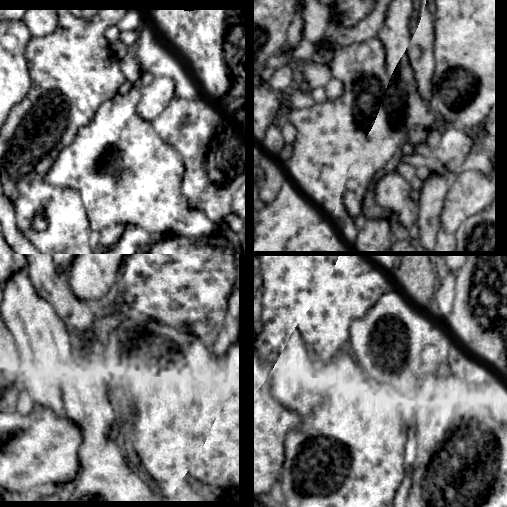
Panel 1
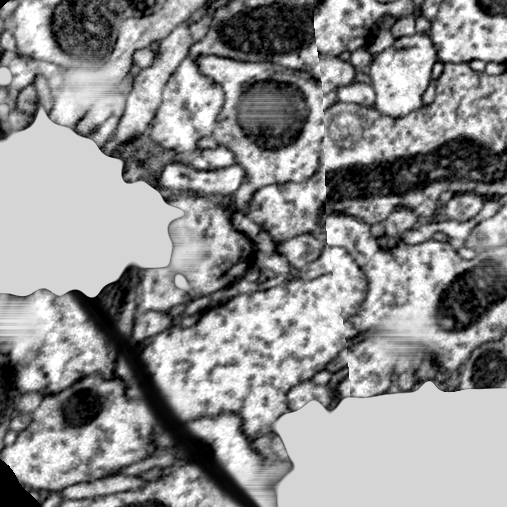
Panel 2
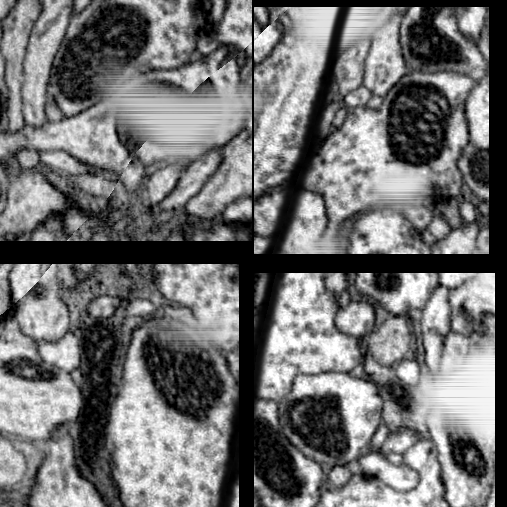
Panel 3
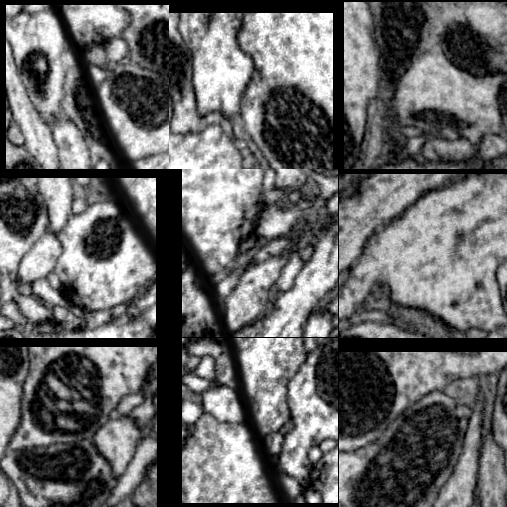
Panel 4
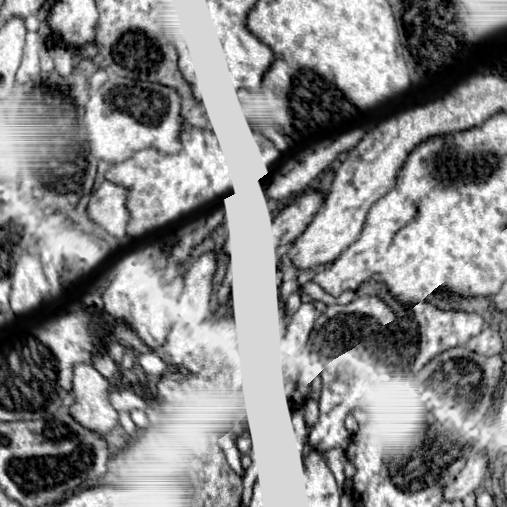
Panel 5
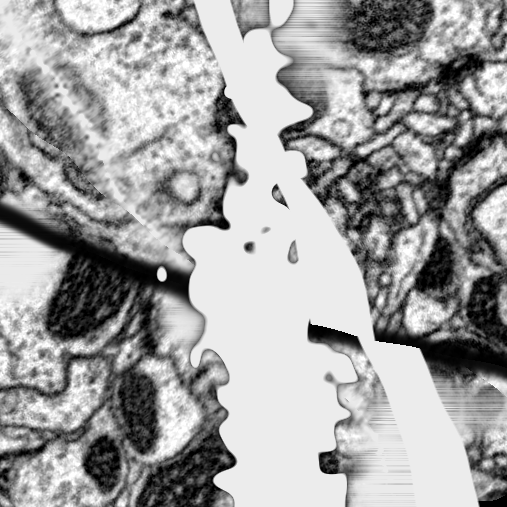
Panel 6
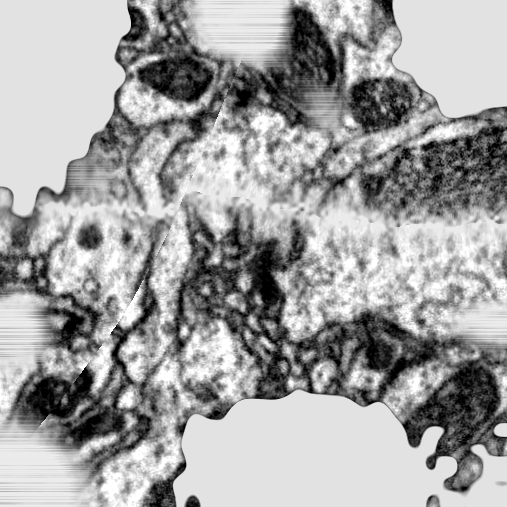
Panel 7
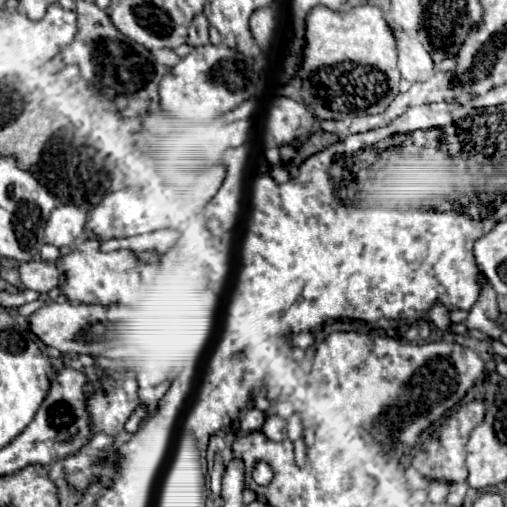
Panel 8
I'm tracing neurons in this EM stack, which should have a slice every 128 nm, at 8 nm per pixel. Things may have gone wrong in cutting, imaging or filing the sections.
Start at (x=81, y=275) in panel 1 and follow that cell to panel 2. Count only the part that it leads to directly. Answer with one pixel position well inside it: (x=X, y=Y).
(x=176, y=175)

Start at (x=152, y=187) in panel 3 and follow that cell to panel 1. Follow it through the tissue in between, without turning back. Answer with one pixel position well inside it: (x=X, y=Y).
(x=109, y=236)

